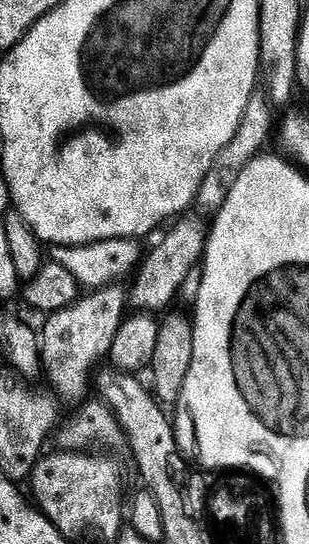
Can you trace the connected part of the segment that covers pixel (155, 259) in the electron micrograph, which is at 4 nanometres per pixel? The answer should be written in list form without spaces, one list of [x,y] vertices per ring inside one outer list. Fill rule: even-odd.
[[[190,216],[175,220],[169,226],[170,234],[147,257],[145,254],[144,260],[137,266],[133,274],[134,282],[128,285],[128,305],[131,310],[155,315],[165,314],[170,309],[169,305],[180,297],[188,275],[199,268],[206,252],[208,225],[207,222],[197,221],[202,220],[197,216]]]

